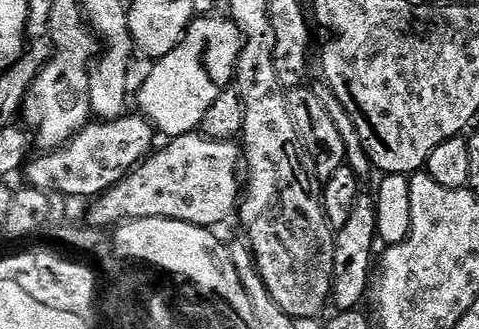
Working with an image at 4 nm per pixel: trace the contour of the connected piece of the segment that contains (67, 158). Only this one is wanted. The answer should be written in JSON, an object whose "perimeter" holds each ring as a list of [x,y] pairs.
{"perimeter":[[[124,114],[115,120],[100,119],[98,122],[88,123],[87,127],[76,132],[62,148],[40,151],[40,156],[32,155],[25,164],[26,183],[48,194],[60,192],[59,196],[63,198],[69,195],[94,198],[107,192],[142,164],[156,147],[155,125],[142,114],[134,115]]]}

